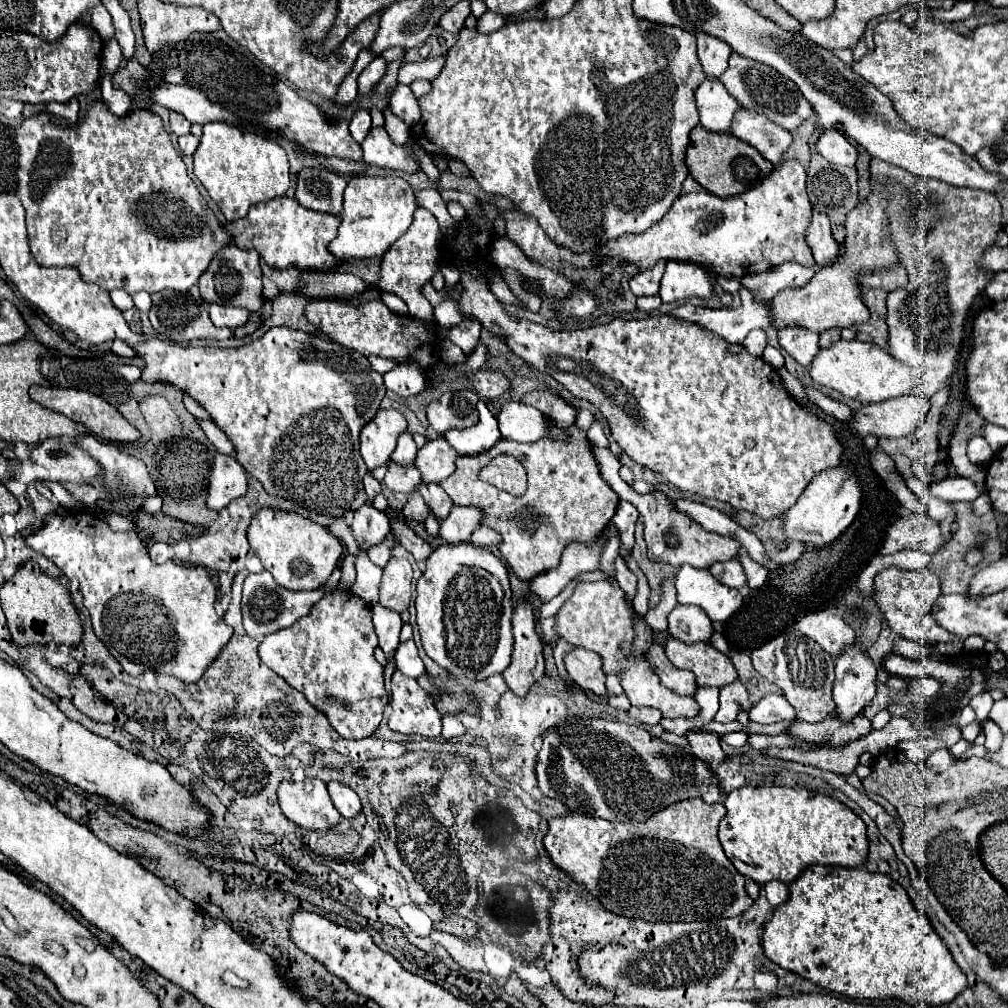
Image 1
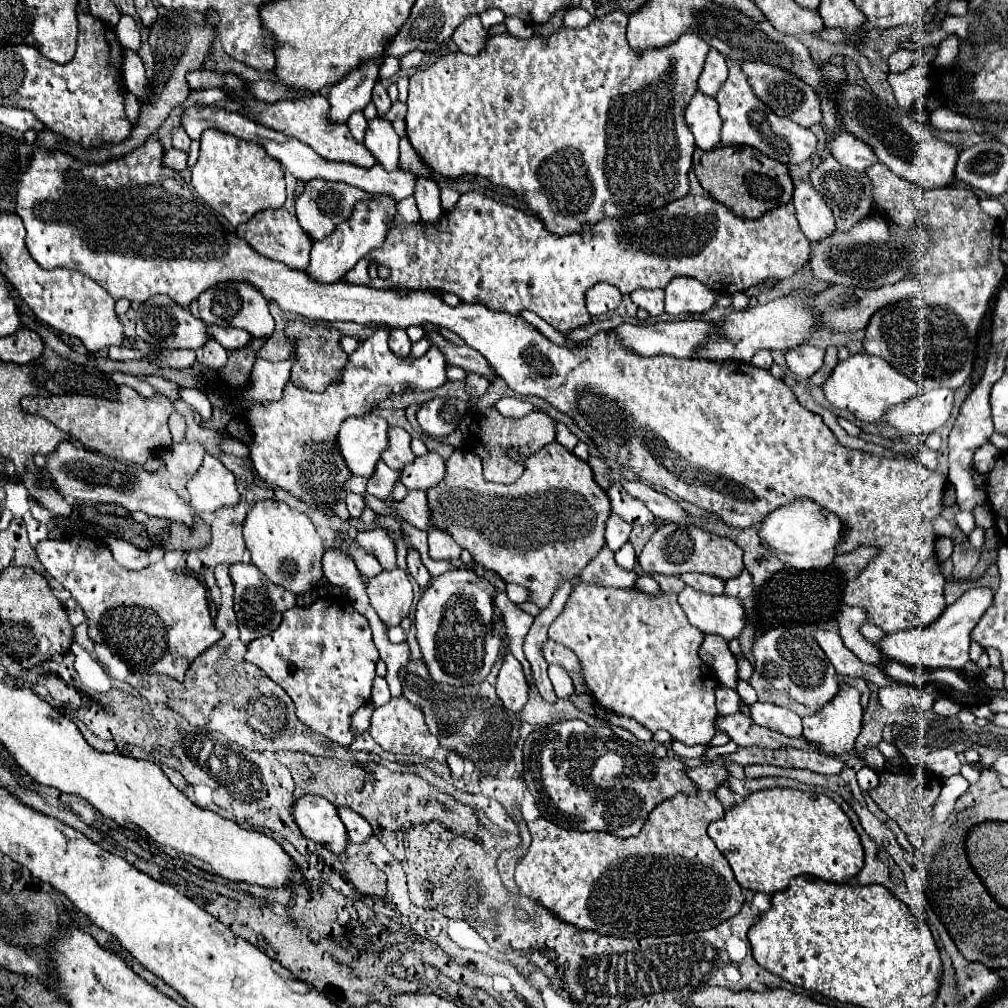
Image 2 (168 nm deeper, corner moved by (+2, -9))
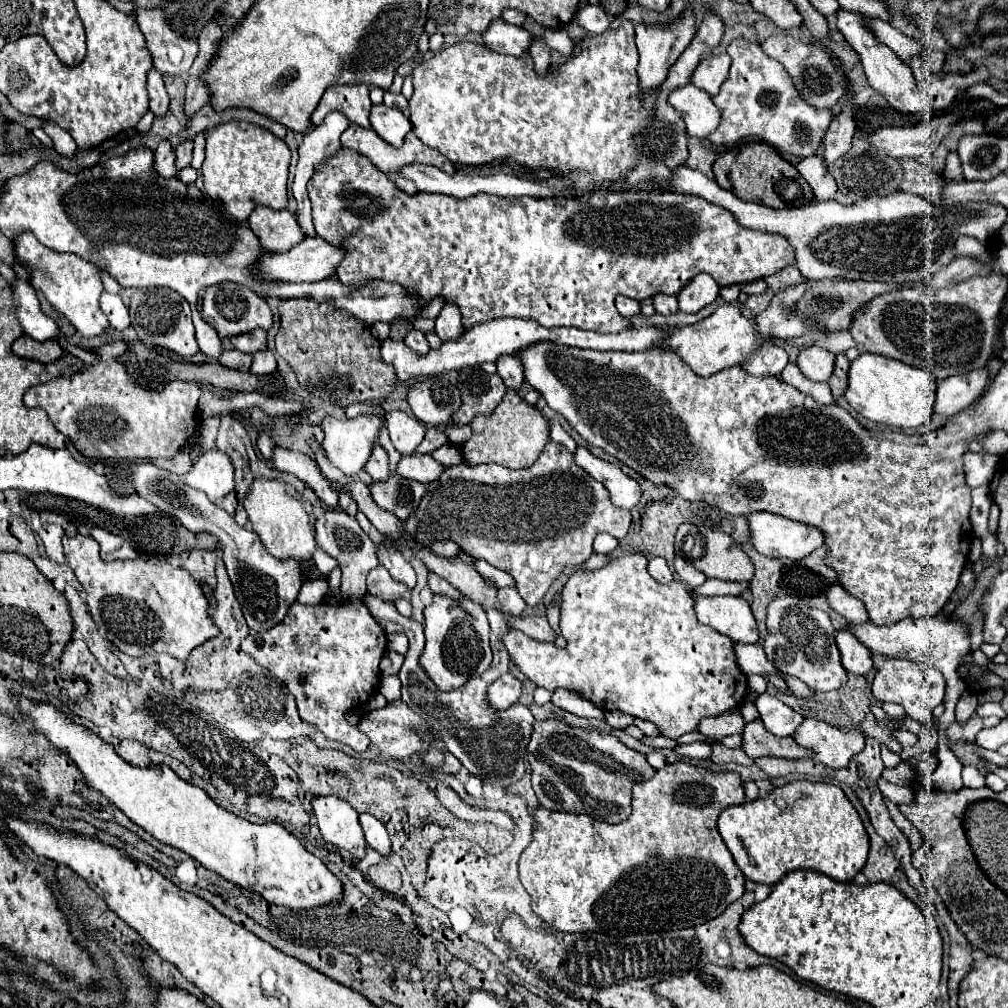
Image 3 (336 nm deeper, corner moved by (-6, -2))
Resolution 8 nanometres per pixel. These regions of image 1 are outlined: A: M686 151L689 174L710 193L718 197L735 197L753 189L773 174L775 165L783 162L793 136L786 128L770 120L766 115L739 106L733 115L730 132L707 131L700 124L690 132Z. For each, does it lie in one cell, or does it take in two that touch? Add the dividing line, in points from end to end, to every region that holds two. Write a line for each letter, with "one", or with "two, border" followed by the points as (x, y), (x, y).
A: two, border (730, 131), (752, 145), (774, 166)

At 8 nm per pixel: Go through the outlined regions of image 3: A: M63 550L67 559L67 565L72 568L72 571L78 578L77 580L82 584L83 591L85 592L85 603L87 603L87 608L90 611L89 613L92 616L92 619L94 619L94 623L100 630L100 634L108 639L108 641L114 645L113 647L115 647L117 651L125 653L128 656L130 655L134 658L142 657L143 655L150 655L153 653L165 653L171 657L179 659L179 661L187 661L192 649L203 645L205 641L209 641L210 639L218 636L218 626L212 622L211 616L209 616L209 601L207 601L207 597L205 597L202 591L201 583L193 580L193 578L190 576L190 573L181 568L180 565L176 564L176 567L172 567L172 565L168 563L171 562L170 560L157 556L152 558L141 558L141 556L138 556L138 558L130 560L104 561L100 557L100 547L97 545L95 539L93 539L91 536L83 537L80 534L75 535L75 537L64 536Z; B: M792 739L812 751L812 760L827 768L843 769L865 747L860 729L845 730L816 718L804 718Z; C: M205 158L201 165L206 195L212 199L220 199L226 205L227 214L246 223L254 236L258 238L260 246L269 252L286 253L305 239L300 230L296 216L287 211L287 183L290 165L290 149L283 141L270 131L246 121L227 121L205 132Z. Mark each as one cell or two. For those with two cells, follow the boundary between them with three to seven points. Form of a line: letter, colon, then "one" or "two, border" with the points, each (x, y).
A: one
B: one
C: two, border (285, 208), (274, 209), (259, 204), (247, 216), (246, 222)

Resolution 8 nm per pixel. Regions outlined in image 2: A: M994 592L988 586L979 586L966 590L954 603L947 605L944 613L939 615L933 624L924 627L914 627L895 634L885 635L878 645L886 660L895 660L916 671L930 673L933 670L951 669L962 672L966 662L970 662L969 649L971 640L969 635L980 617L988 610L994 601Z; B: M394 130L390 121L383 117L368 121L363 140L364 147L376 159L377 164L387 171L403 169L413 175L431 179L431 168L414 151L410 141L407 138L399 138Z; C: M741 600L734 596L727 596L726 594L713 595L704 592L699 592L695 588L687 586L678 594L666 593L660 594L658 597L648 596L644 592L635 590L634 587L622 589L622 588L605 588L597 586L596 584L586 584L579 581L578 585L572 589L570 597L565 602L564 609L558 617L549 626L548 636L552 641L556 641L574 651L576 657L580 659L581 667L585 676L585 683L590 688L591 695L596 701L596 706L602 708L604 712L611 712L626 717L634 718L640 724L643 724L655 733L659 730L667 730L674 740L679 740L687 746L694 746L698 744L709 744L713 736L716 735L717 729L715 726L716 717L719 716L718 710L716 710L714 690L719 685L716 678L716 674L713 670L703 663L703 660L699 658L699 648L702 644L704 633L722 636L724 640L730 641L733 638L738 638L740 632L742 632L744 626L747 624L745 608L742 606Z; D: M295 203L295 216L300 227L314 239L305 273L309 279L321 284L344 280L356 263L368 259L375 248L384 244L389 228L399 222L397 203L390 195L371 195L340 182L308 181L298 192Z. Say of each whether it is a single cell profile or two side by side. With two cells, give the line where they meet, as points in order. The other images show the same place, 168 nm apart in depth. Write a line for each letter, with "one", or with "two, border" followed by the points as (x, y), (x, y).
A: one
B: two, border (401, 138), (398, 141), (400, 168)
C: two, border (677, 594), (677, 603), (686, 619), (703, 633)
D: two, border (371, 195), (360, 199), (352, 207), (346, 220), (327, 235), (314, 241)

